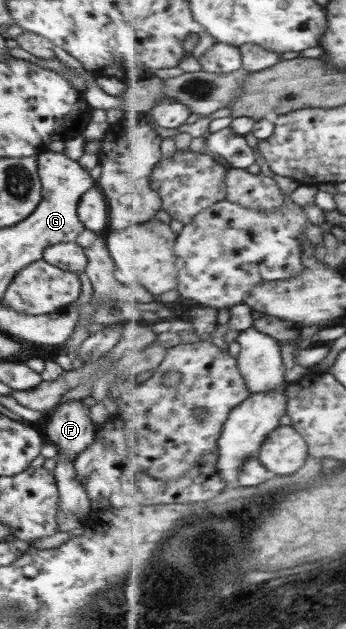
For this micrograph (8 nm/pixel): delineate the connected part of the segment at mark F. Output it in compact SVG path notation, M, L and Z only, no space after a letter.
M70 400L54 407L54 412L41 429L42 436L57 447L70 461L84 449L92 445L96 437L95 425L88 418L88 406L81 400Z

